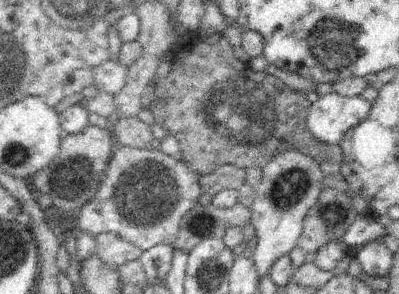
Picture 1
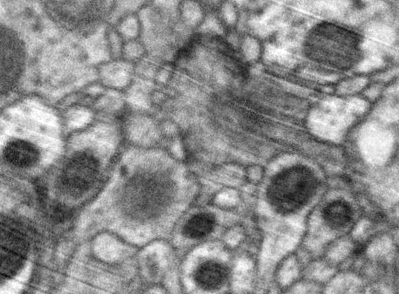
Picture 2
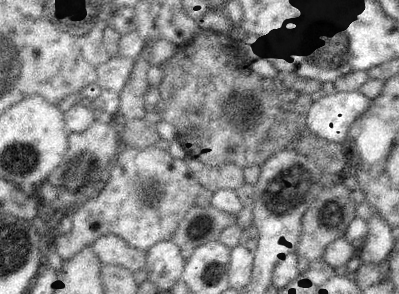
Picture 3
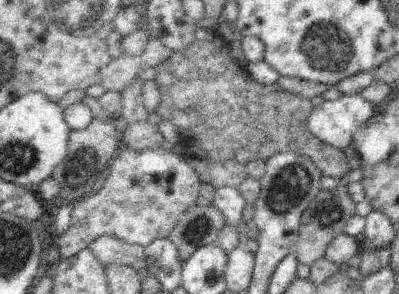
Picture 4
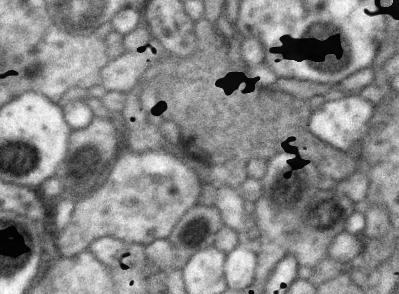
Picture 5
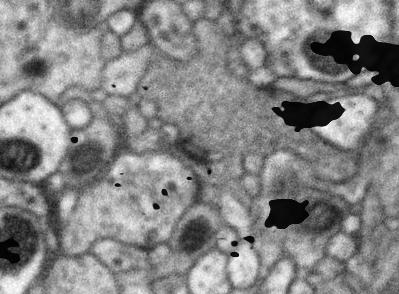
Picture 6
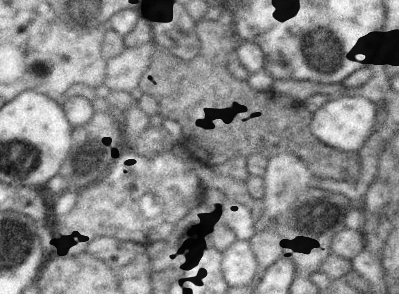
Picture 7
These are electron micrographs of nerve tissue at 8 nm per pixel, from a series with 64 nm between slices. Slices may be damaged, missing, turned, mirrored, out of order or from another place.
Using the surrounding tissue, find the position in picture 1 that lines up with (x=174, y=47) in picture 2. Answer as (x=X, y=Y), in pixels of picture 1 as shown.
(x=173, y=44)

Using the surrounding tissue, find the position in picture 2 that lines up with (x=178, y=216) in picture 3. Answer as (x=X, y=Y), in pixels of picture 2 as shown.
(x=173, y=216)

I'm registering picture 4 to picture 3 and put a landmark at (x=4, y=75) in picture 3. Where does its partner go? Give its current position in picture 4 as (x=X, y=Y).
(x=5, y=74)

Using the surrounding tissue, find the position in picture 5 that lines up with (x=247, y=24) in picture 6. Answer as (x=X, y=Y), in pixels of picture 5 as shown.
(x=244, y=26)

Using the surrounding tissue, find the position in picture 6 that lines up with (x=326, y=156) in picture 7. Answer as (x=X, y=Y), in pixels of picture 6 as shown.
(x=325, y=155)

